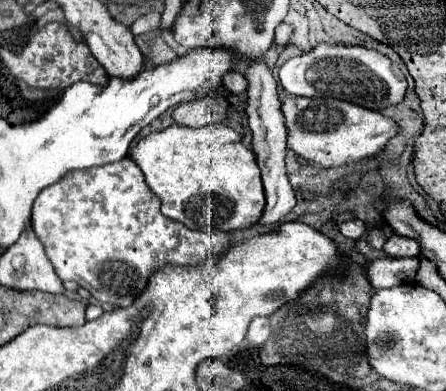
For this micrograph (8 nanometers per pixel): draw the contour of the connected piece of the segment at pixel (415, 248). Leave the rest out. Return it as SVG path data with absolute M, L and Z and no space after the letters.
M393 234L385 246L383 246L383 252L391 258L405 258L405 256L417 256L421 252L419 244L411 238L405 238L405 236L397 236Z

